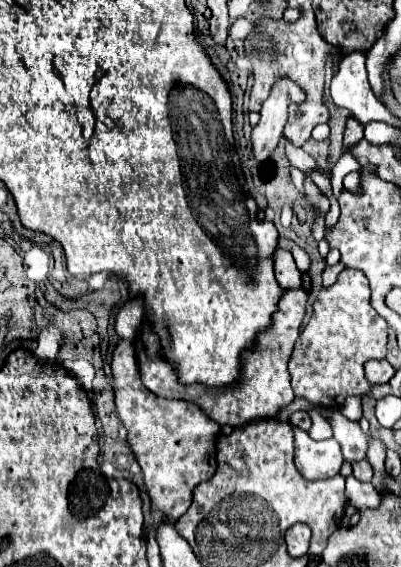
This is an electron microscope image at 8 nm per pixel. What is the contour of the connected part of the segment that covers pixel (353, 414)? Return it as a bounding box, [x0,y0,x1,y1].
[341,397,361,421]

